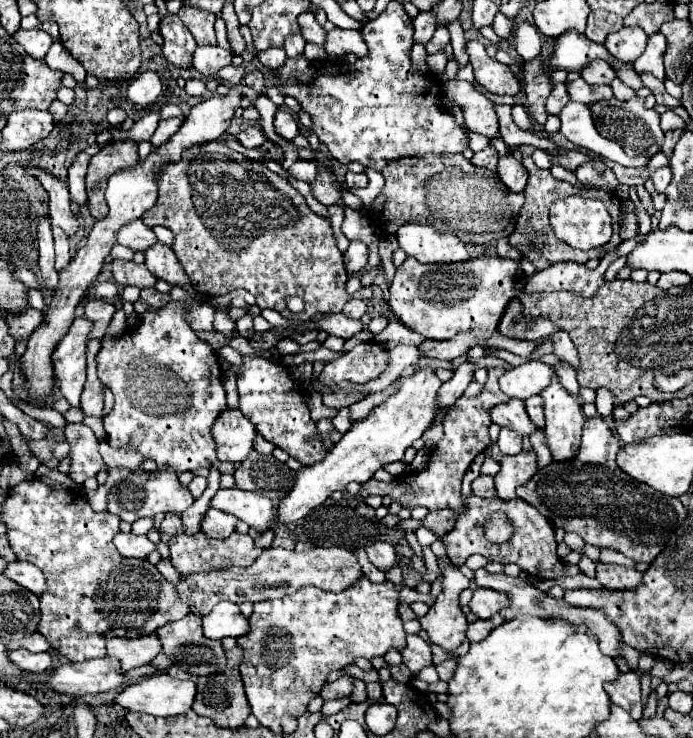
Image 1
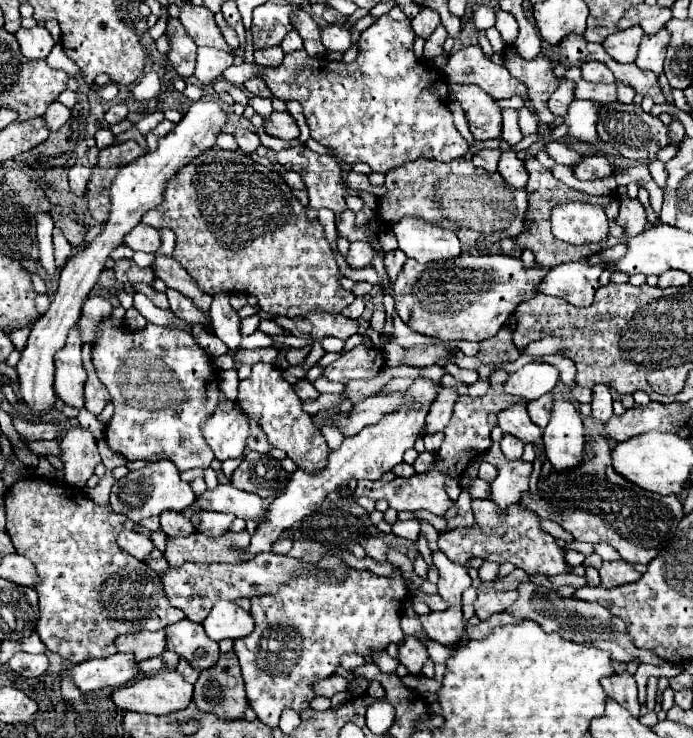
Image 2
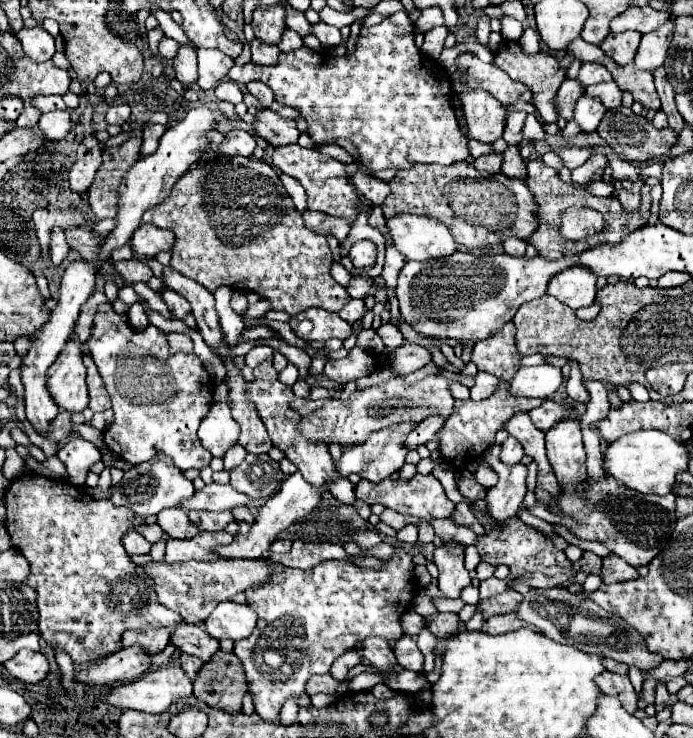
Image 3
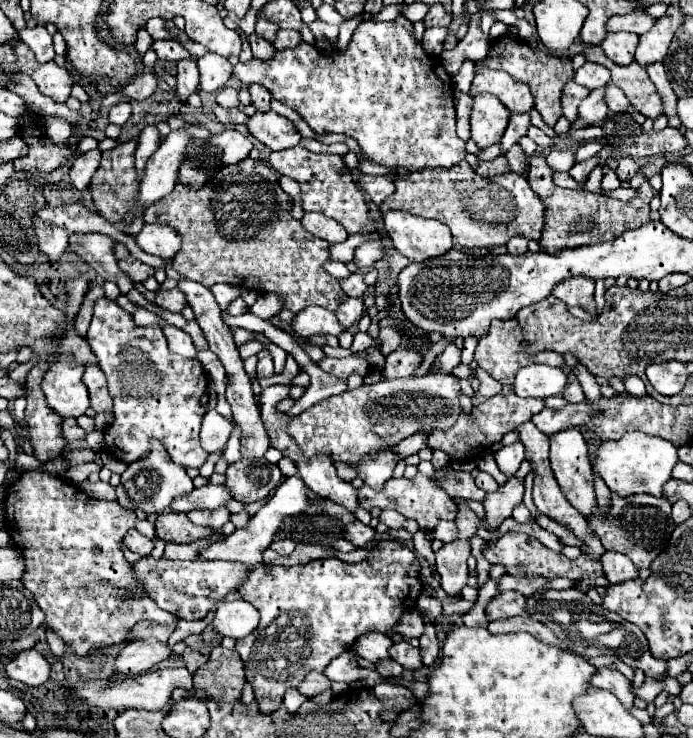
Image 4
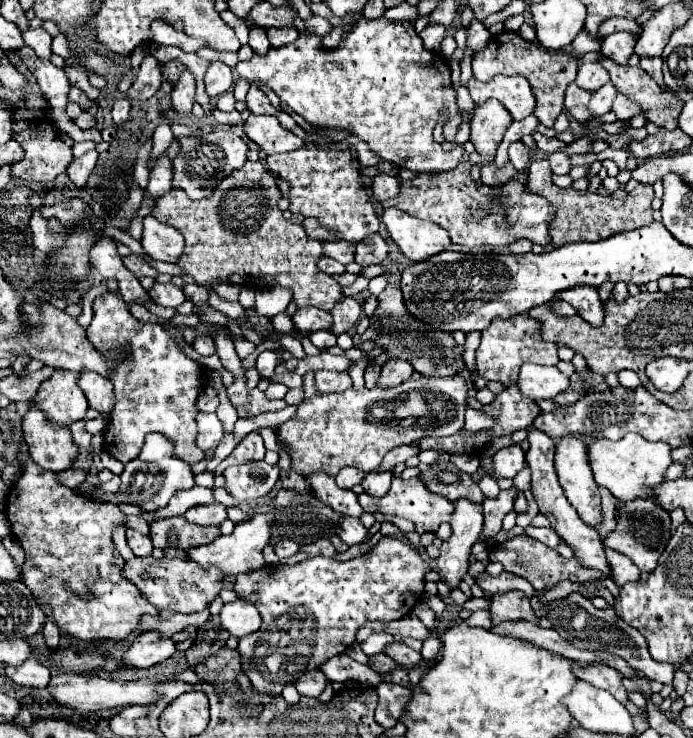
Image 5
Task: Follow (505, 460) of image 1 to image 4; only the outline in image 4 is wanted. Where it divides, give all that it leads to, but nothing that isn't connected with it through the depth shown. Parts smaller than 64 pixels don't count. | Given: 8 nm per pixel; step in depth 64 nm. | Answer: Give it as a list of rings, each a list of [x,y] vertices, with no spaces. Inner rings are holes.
[[[516,474],[510,476],[506,480],[506,484],[502,484],[496,492],[486,494],[482,504],[484,504],[484,510],[486,510],[488,526],[496,528],[506,518],[510,518],[514,506],[518,506],[522,502],[522,494],[524,494],[524,480],[518,478]]]

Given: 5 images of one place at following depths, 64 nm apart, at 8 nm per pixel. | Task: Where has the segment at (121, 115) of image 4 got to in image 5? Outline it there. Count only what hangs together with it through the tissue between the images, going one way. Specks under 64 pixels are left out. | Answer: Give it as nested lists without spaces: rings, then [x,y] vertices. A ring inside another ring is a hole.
[[[118,98],[114,102],[114,108],[112,108],[112,120],[116,126],[124,124],[128,120],[128,114],[130,114],[130,100],[126,98]]]

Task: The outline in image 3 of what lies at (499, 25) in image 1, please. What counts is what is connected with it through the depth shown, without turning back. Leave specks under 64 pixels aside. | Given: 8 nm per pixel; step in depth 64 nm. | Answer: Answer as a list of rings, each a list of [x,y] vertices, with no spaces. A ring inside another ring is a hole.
[[[502,16],[500,24],[502,24],[500,34],[502,34],[504,40],[512,40],[512,42],[516,42],[516,40],[522,36],[522,24],[512,16]]]

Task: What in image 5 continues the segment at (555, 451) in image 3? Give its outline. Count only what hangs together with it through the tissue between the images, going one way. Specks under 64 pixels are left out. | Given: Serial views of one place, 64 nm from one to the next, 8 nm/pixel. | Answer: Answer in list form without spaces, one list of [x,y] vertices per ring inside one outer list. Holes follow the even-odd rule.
[[[562,436],[556,442],[556,454],[554,454],[554,468],[560,480],[560,486],[566,492],[568,502],[576,508],[576,512],[580,514],[580,518],[590,524],[596,526],[602,520],[602,506],[600,506],[600,496],[598,496],[598,484],[594,482],[592,476],[592,468],[588,464],[588,448],[584,444],[582,438],[578,436]]]

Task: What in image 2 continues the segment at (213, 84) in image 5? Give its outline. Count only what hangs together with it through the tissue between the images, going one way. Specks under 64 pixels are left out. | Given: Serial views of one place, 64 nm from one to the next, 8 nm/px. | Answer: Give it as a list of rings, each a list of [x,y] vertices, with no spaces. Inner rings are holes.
[[[198,48],[196,58],[196,78],[200,84],[212,84],[228,66],[232,66],[234,56],[218,48]]]

